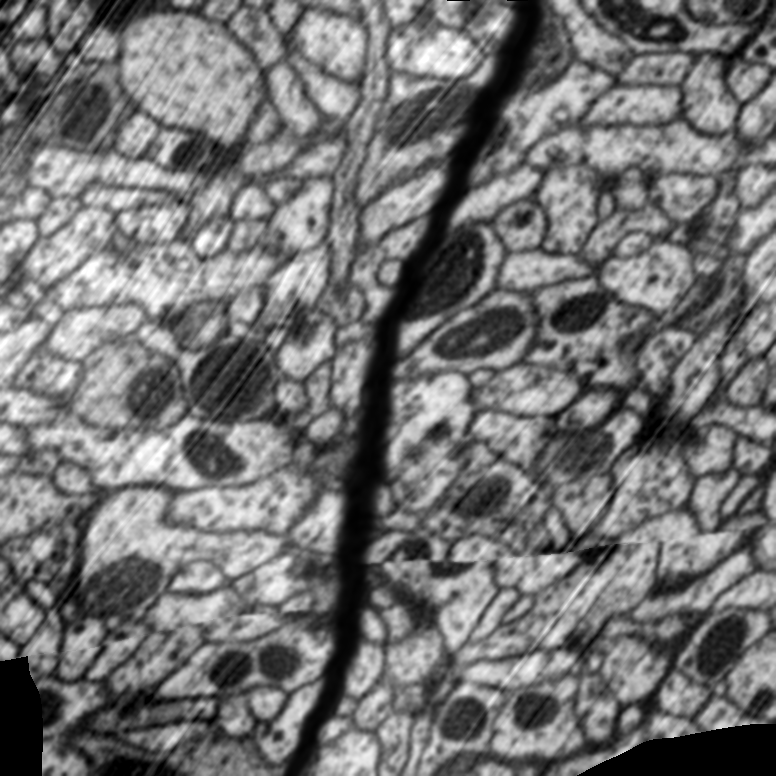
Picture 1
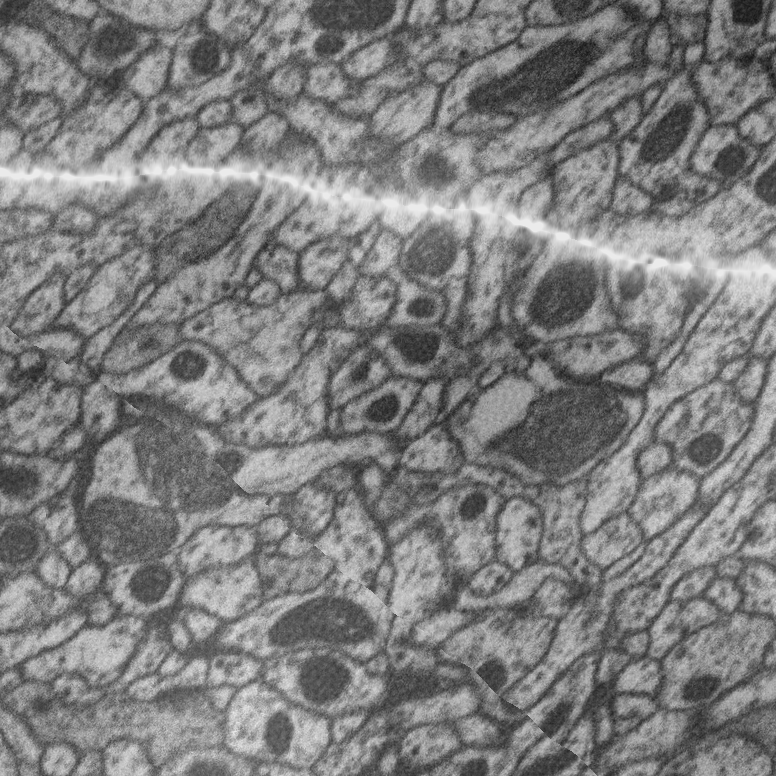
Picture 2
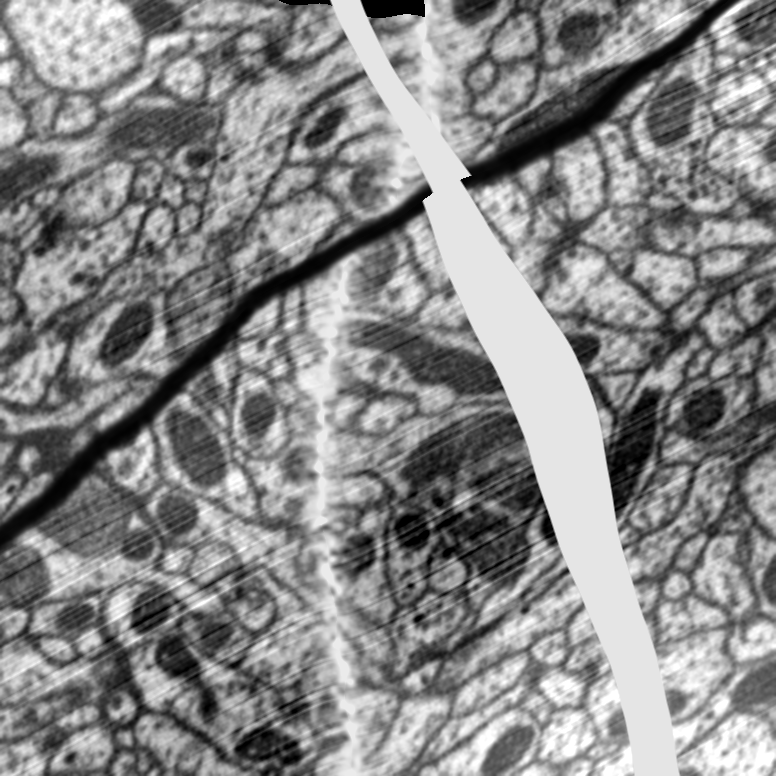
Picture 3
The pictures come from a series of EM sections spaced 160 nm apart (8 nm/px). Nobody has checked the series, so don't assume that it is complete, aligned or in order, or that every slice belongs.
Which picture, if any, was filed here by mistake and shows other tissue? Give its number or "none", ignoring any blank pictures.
none

